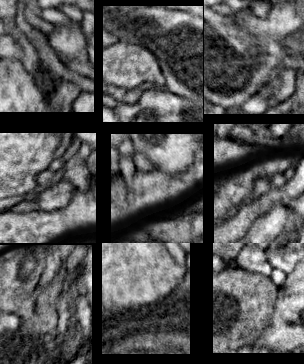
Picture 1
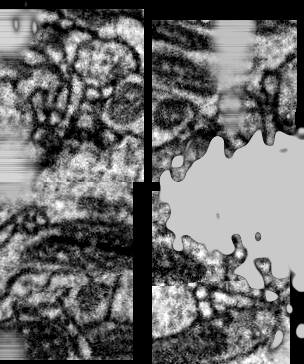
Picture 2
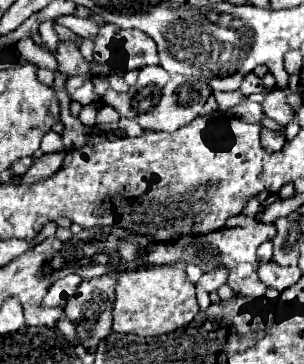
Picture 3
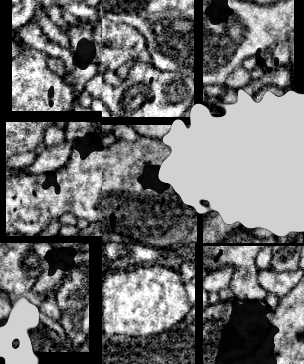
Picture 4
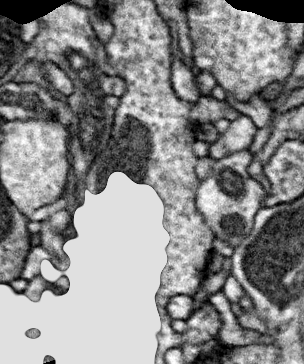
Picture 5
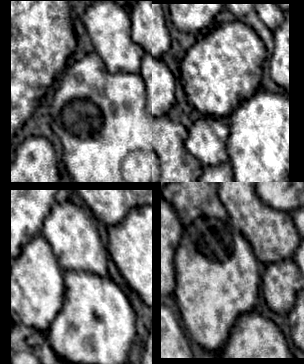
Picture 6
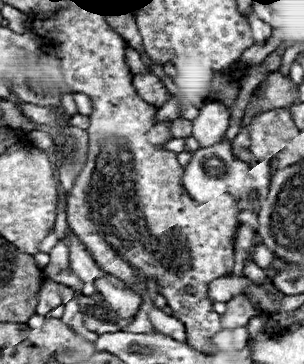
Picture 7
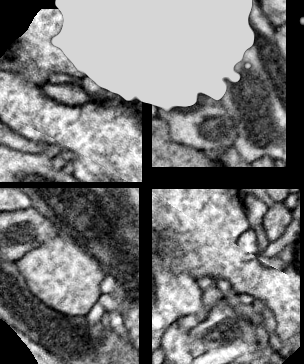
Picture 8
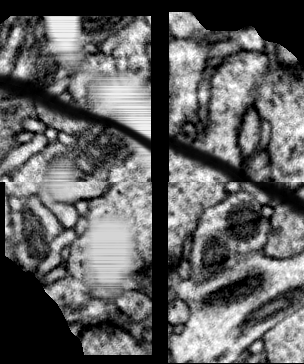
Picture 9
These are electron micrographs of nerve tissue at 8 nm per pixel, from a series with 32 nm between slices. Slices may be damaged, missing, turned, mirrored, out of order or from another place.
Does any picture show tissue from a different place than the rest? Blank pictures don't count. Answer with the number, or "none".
6

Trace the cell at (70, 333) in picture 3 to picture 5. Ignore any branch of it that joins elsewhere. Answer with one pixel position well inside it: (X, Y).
(31, 73)

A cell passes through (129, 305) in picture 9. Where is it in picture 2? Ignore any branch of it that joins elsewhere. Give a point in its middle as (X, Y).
(250, 124)

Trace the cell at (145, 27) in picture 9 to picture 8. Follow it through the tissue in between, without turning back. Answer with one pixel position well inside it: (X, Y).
(5, 197)

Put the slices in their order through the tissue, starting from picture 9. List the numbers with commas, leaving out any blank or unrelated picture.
9, 2, 8, 3, 4, 5, 1, 7

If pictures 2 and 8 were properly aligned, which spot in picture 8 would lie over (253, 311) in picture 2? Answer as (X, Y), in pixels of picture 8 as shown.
(126, 352)

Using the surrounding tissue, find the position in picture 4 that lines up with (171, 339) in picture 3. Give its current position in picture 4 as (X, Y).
(163, 338)

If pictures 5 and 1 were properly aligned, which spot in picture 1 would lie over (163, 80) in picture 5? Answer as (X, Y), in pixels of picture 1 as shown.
(51, 216)

